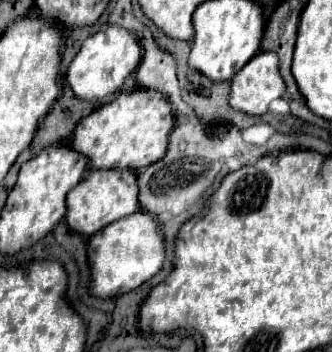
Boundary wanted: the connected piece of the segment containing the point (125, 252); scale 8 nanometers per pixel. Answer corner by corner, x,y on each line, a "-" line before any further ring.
136,211
134,215
122,217
94,233
88,239
86,253
90,265
90,295
108,299
128,293
162,269
164,237
160,231
160,223
158,219
154,219
154,215
146,215
146,211

